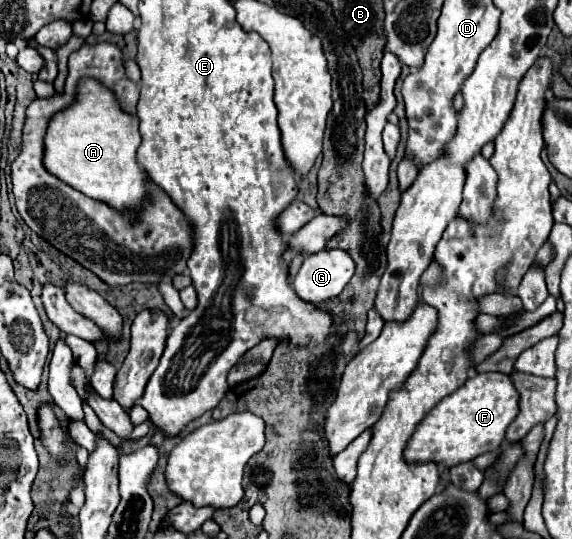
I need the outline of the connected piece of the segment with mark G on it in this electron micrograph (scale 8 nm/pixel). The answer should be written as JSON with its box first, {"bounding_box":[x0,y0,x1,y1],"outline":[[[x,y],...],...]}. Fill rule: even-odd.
{"bounding_box":[295,248,355,304],"outline":[[[341,248],[309,254],[295,276],[295,292],[303,300],[319,304],[339,296],[353,274],[355,262]]]}

